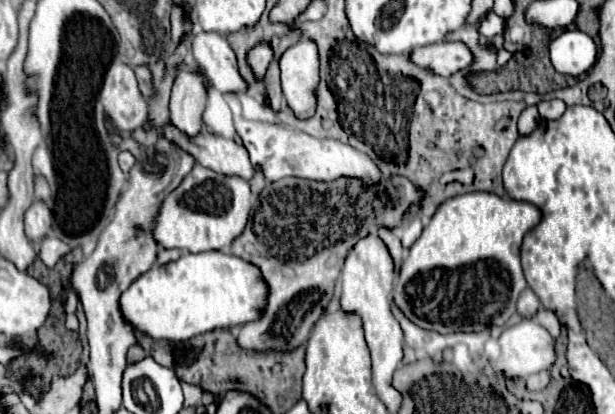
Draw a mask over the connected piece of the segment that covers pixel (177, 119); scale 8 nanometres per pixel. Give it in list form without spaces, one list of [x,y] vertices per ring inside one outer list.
[[[183,67],[175,75],[171,93],[171,123],[187,135],[201,131],[201,111],[205,107],[205,79],[199,73],[187,73]]]

